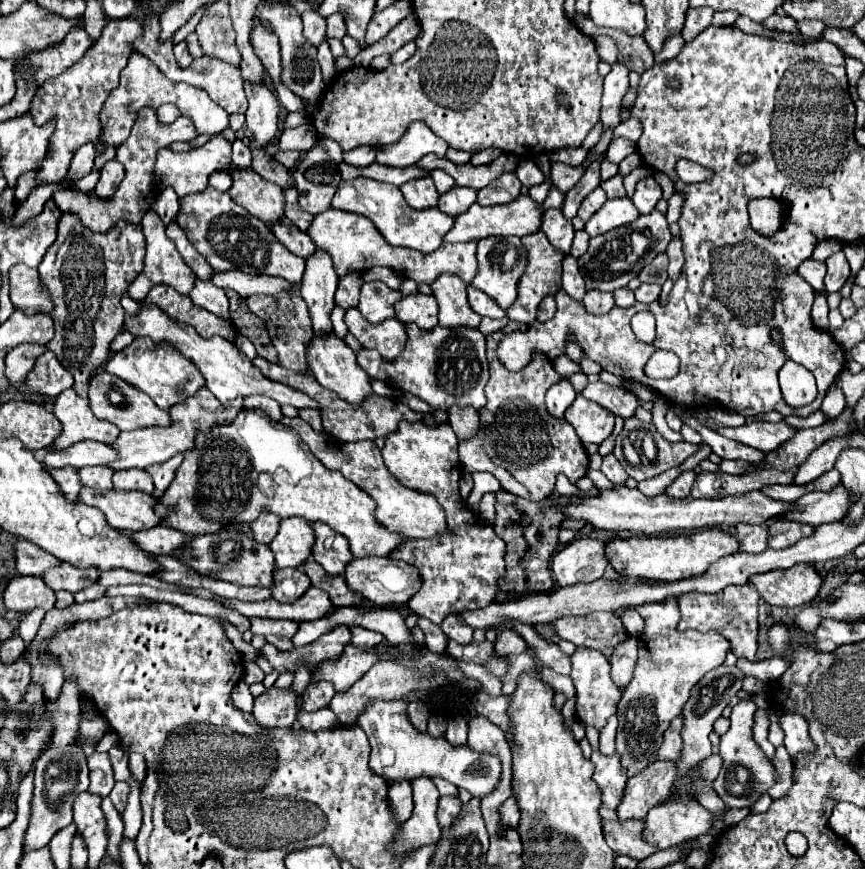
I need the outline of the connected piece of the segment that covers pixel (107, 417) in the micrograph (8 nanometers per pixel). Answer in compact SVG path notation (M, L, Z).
M98 371L92 381L90 381L90 395L88 395L90 407L96 417L102 421L114 423L120 431L132 431L132 429L142 429L142 427L152 427L152 425L170 425L170 415L154 405L146 393L136 389L134 385L122 381L120 377L112 377L106 371Z

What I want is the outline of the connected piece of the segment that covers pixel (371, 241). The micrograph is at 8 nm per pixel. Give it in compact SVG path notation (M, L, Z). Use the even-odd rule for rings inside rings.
M328 209L326 213L320 213L314 217L312 225L306 231L316 247L324 249L330 253L334 269L338 275L344 275L348 271L368 271L376 265L384 265L394 269L398 275L406 279L414 279L416 283L432 283L434 277L440 273L454 273L462 281L470 283L476 277L476 243L466 241L466 243L444 243L440 249L424 255L406 247L392 247L386 243L386 239L374 229L374 223L368 217L350 213L350 211L340 211L340 209Z

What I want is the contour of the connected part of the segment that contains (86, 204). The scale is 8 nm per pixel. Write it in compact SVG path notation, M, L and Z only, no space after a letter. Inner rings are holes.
M142 107L138 111L138 119L130 131L130 137L122 145L116 147L116 161L122 163L126 169L126 177L122 179L116 193L108 199L100 199L100 197L94 197L90 193L66 189L66 191L54 193L52 199L60 211L76 215L82 221L82 225L94 233L108 233L118 221L140 223L144 213L152 207L152 203L156 201L156 195L158 195L158 185L154 183L156 181L156 177L154 177L156 153L174 141L190 141L194 137L196 137L196 131L194 131L194 125L188 117L178 117L174 123L162 125L158 121L156 109Z

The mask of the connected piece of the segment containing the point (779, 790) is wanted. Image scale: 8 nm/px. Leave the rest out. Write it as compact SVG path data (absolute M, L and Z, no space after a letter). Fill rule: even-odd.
M786 747L776 749L776 757L774 757L772 763L774 763L776 771L778 771L778 783L774 785L774 789L770 789L768 795L772 799L780 799L794 785L794 763L792 763L792 757L788 755Z

